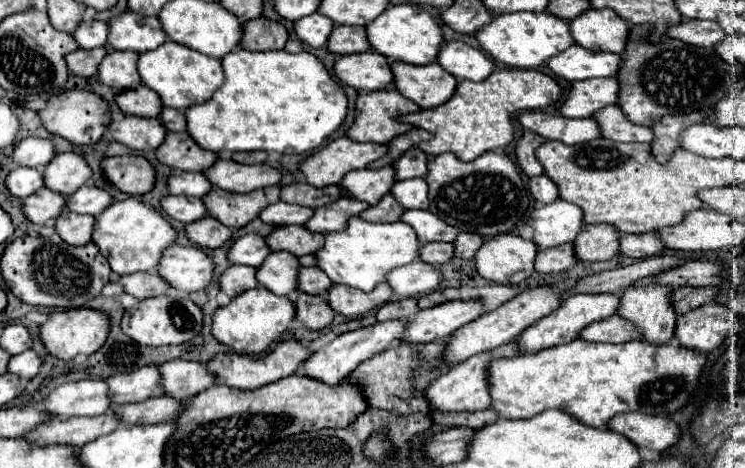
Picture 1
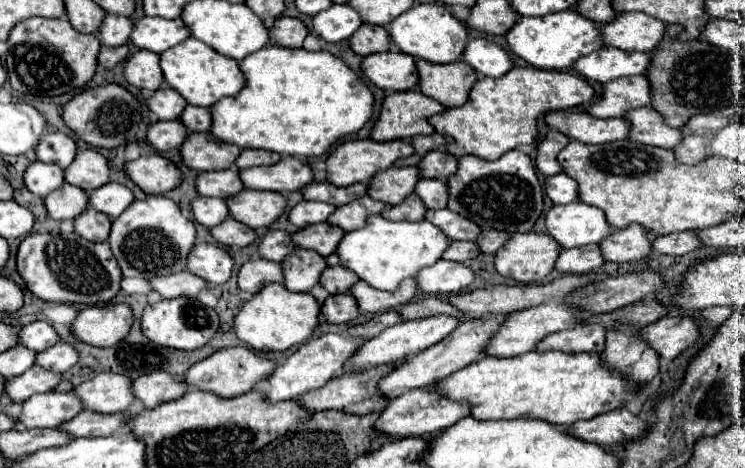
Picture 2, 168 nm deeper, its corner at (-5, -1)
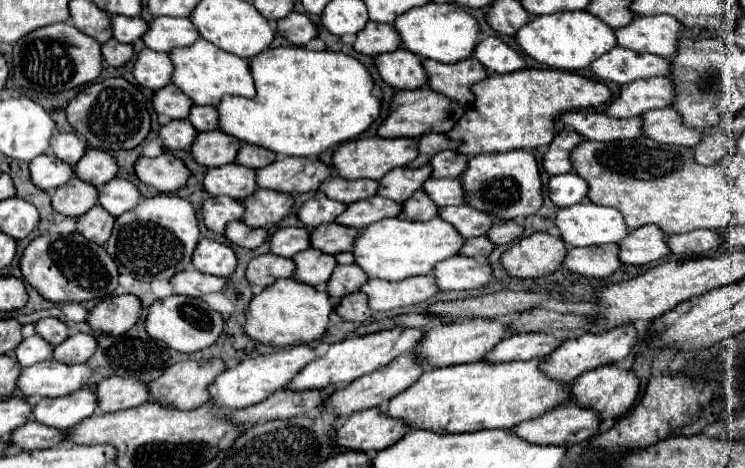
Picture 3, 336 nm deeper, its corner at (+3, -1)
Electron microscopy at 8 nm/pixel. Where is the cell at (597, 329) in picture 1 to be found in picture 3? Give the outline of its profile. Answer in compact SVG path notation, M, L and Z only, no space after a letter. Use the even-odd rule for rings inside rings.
M512 334L500 340L486 356L484 362L510 362L510 360L532 360L550 354L560 340L550 334Z

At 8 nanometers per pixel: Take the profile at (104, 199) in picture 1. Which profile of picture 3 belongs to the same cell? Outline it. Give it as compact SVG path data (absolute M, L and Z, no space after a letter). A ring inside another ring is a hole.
M114 178L112 182L100 186L98 190L100 190L100 198L98 198L100 206L106 208L116 218L120 214L132 210L142 198L140 190L132 182L124 180L124 178Z

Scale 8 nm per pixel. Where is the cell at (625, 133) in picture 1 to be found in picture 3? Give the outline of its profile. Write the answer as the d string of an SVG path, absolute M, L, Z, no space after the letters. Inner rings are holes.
M674 108L650 110L644 118L644 136L676 146L696 146L702 140L702 132L698 128L686 126L682 116Z

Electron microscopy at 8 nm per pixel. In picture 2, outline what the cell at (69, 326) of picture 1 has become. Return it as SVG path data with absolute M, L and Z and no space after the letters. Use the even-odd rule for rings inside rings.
M106 304L100 308L90 306L78 312L72 322L72 334L84 344L108 348L128 334L128 318L132 318L128 304Z

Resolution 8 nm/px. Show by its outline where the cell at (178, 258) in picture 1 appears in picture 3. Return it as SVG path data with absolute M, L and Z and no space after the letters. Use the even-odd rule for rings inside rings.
M202 238L194 250L192 264L196 266L196 270L200 270L204 274L214 274L214 276L226 278L226 276L234 274L238 258L230 246L210 240L210 238Z

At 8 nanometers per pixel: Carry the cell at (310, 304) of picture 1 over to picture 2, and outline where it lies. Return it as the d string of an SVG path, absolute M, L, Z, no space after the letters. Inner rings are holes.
M336 294L336 296L326 298L320 314L330 324L342 324L342 322L350 322L358 316L358 306L350 294Z

